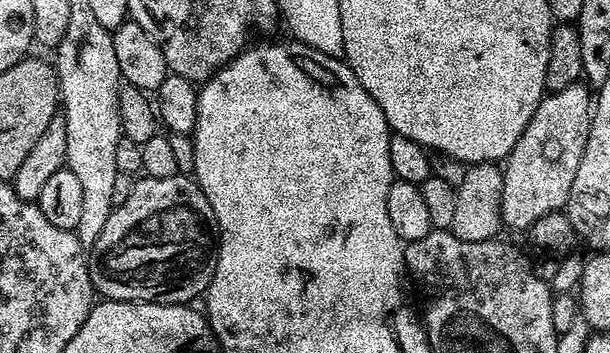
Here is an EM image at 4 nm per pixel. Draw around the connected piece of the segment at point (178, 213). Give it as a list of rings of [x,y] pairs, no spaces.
[[[184,173],[170,177],[144,175],[133,182],[130,197],[112,208],[106,226],[92,242],[88,271],[97,296],[127,303],[182,303],[191,304],[207,292],[216,268],[218,228],[214,209],[206,201],[206,193],[195,178]]]

